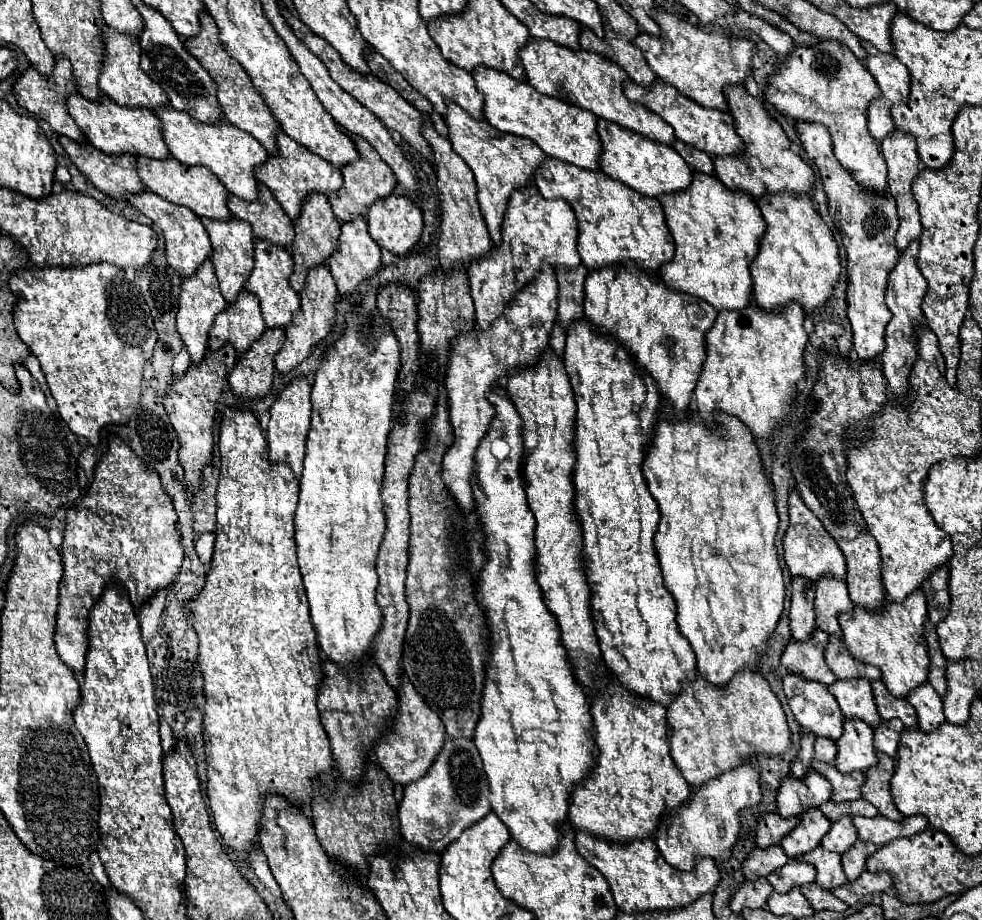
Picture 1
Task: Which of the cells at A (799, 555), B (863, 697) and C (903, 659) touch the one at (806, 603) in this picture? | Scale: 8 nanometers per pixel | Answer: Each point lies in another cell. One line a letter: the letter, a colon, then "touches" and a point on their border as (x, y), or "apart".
A: touches (804, 578)
B: apart
C: apart

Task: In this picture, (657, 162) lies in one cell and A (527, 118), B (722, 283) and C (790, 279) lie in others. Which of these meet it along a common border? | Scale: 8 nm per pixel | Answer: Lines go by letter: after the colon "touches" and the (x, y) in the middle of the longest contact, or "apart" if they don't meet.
A: touches (601, 142)
B: touches (679, 191)
C: apart

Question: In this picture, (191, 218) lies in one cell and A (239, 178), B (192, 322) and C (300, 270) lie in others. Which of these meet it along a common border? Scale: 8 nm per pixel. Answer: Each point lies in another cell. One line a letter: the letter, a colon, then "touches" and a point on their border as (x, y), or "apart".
A: apart
B: touches (197, 270)
C: apart

